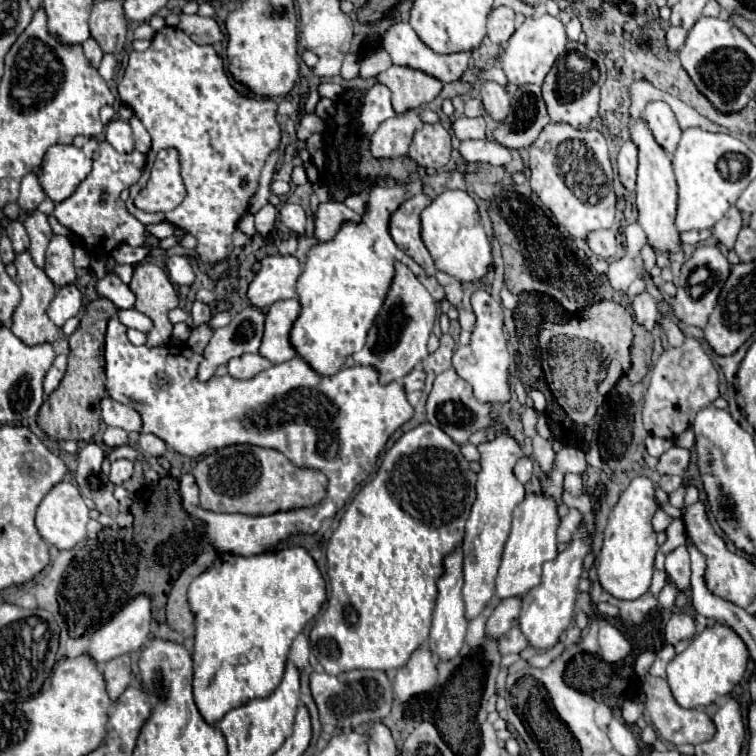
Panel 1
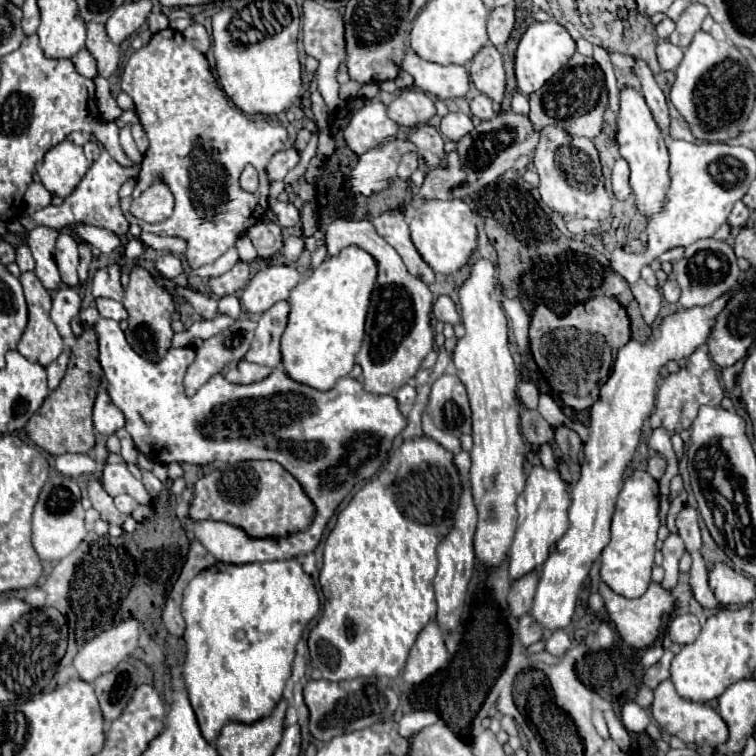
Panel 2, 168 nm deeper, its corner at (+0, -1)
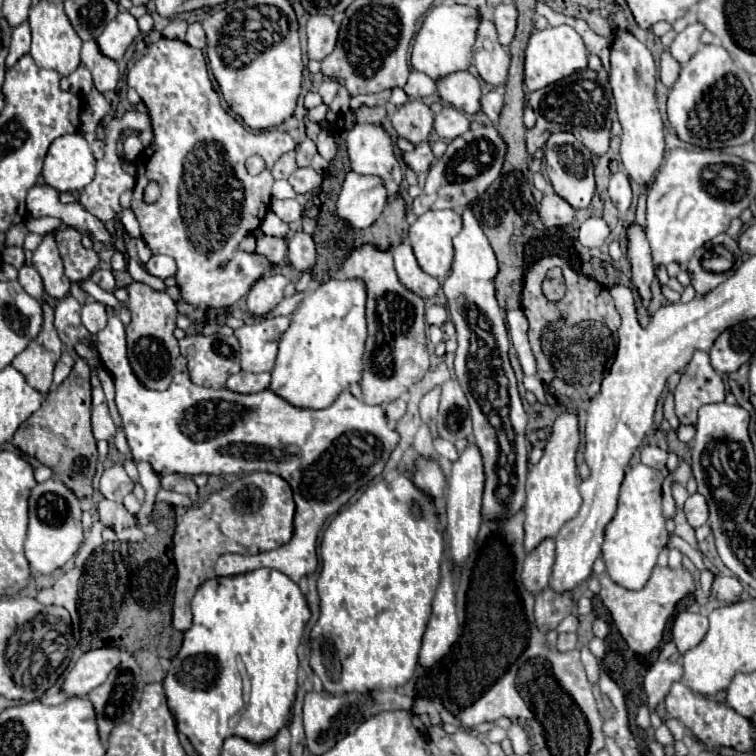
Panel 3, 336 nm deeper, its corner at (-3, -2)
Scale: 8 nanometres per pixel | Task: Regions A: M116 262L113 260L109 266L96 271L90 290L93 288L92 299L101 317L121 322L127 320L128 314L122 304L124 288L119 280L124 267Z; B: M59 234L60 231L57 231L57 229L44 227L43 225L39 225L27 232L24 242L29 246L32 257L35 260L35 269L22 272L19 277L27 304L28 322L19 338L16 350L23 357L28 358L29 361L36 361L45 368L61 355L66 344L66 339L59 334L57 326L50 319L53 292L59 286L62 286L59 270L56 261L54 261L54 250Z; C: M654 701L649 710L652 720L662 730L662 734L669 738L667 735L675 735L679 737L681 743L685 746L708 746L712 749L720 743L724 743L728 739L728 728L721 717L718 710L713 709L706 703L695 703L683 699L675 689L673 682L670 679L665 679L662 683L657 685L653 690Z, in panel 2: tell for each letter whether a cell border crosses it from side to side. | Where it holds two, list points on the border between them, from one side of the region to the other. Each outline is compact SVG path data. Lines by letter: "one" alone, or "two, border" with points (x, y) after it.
A: two, border (94, 301), (98, 297), (105, 297), (121, 302)
B: two, border (34, 270), (34, 274), (40, 282), (52, 293)
C: one

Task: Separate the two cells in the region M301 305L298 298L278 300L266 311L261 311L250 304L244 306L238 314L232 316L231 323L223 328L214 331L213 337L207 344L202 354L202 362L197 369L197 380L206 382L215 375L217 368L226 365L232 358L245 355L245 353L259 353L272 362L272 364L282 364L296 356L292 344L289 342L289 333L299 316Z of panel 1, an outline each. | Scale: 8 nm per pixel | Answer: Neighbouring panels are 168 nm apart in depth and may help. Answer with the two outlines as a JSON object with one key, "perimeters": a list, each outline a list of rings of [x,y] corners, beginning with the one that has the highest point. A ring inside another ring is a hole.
{"perimeters":[[[[297,297],[287,300],[278,300],[273,303],[269,309],[266,309],[264,331],[258,351],[260,356],[267,358],[267,360],[274,365],[282,364],[296,356],[296,352],[289,342],[289,333],[297,316],[299,316],[299,311],[301,311],[301,305],[299,305]]],[[[250,304],[232,316],[231,323],[214,331],[202,354],[197,380],[206,382],[217,368],[245,353],[258,353],[264,331],[266,312]]]]}

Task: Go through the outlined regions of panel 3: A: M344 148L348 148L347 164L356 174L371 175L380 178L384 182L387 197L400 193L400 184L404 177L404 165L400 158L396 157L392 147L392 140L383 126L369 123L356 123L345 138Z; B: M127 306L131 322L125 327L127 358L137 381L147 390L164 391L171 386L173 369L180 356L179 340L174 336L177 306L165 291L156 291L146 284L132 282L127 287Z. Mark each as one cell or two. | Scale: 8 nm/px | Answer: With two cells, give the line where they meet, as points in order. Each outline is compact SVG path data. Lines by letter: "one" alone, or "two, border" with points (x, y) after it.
A: one
B: one

